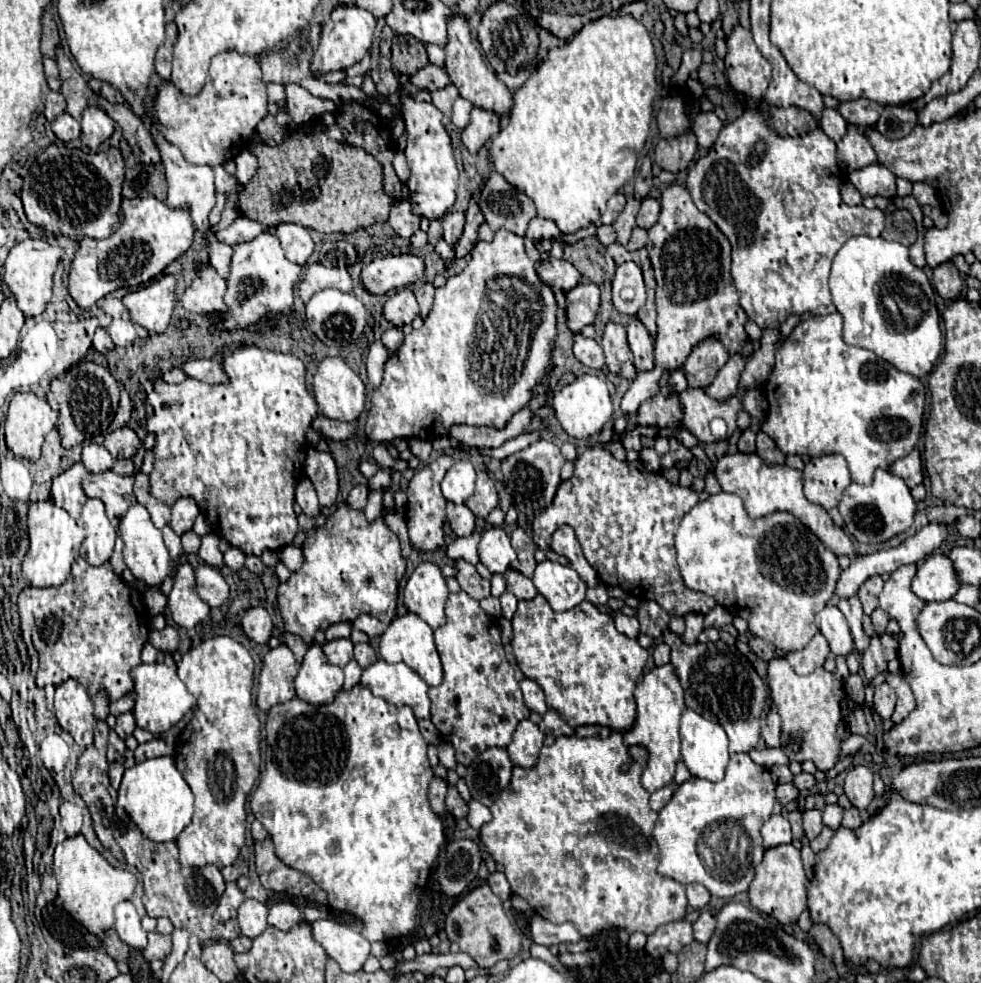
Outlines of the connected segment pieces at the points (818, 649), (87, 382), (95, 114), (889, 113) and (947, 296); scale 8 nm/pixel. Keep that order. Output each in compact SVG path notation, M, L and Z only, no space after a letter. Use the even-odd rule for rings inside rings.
M817 633L801 651L787 653L785 659L791 663L795 673L799 675L809 675L813 669L823 667L825 657L829 655L829 645L821 633Z
M79 363L67 373L55 377L51 381L51 389L47 393L47 401L53 409L59 411L59 435L63 447L73 447L89 439L97 439L107 435L107 427L111 423L111 415L115 417L115 409L119 403L119 387L115 377L97 363Z
M87 107L81 119L81 141L89 149L97 149L103 141L107 141L115 131L115 123L107 113L99 107Z
M895 105L883 109L875 129L889 139L901 139L907 133L911 133L915 125L917 125L917 109Z
M951 261L933 269L933 287L945 301L955 301L961 297L963 279Z

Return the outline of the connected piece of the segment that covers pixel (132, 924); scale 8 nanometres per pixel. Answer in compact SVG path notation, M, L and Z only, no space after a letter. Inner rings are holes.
M121 901L115 907L115 931L123 943L133 949L145 949L147 933L141 927L141 917L137 915L131 901Z

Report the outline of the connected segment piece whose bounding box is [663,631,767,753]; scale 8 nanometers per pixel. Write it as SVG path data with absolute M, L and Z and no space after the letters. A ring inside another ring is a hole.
M665 631L663 639L671 645L671 665L675 667L675 675L685 691L685 705L695 713L715 713L719 725L729 737L731 753L749 753L755 749L761 737L759 717L767 695L765 685L749 659L739 653L735 645L725 645L723 641L711 643L711 647L705 643L685 645L671 631Z

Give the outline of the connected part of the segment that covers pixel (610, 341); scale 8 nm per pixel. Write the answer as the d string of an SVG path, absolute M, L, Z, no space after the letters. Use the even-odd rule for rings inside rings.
M607 323L605 325L601 347L605 353L605 365L609 367L611 373L623 375L629 379L635 377L633 353L627 345L627 333L621 323Z

